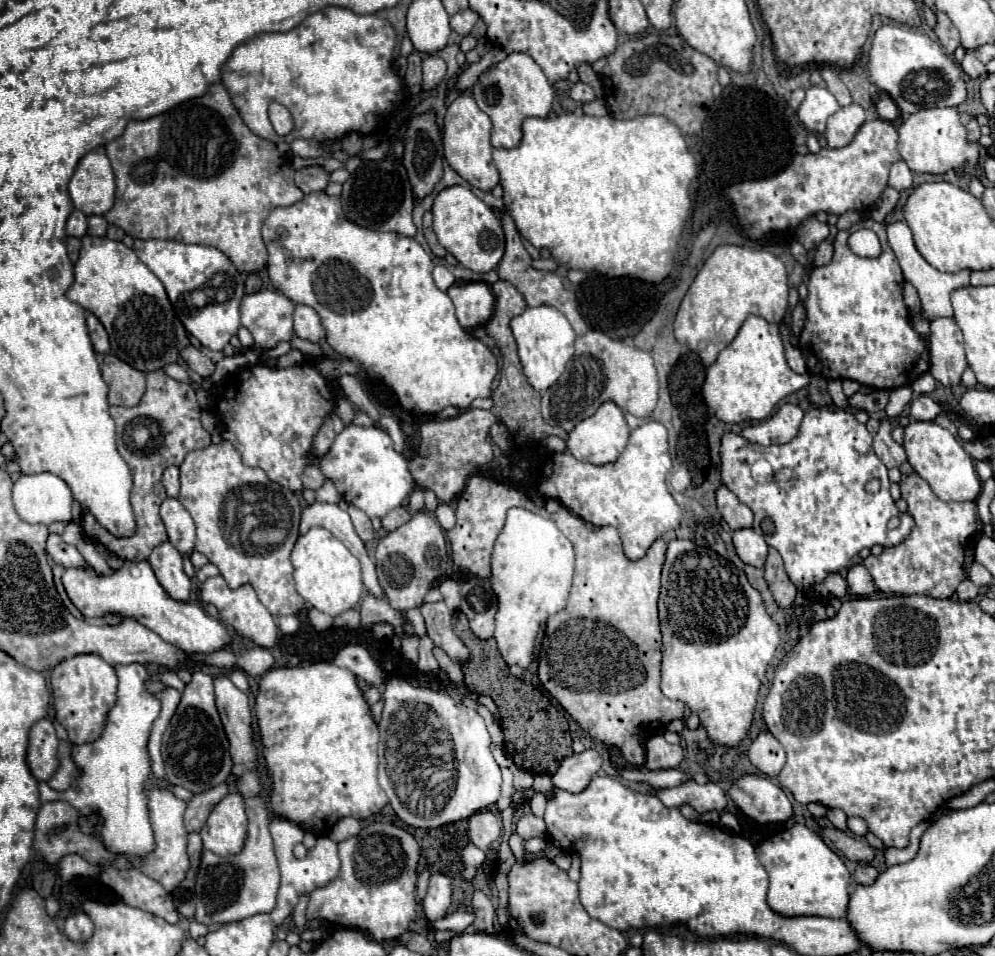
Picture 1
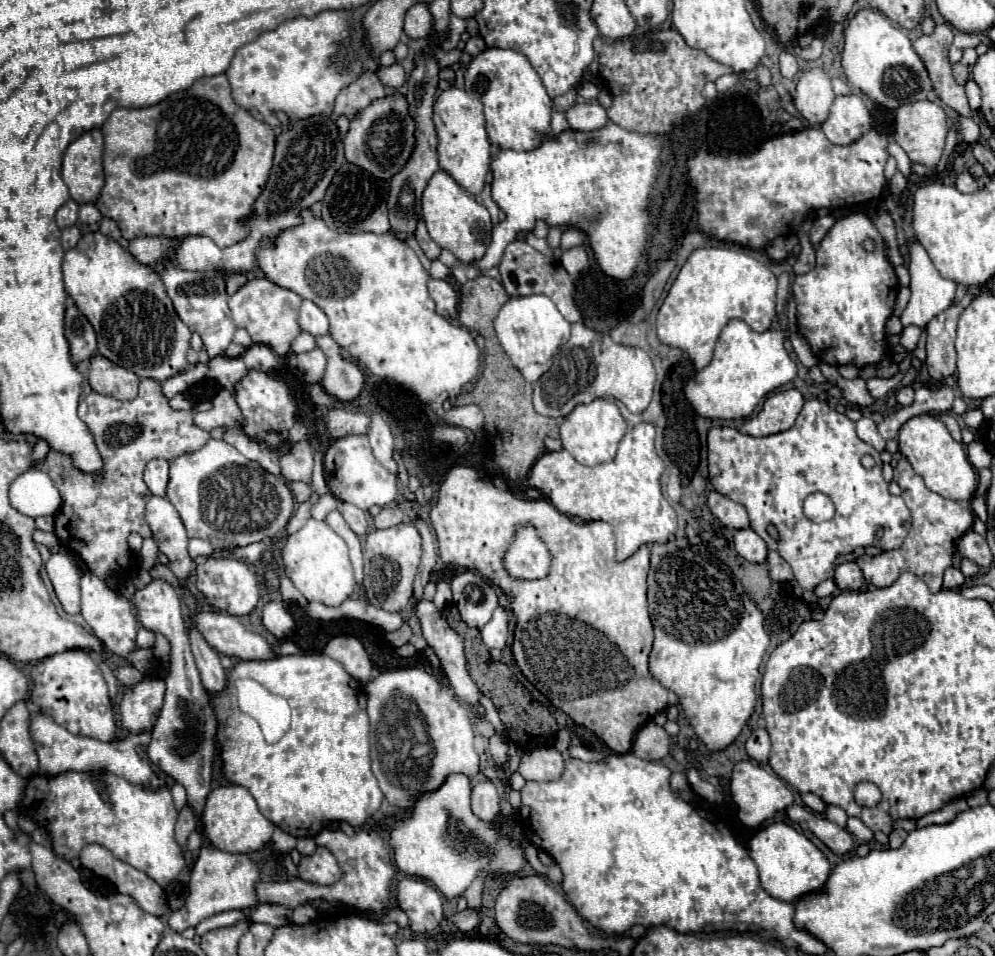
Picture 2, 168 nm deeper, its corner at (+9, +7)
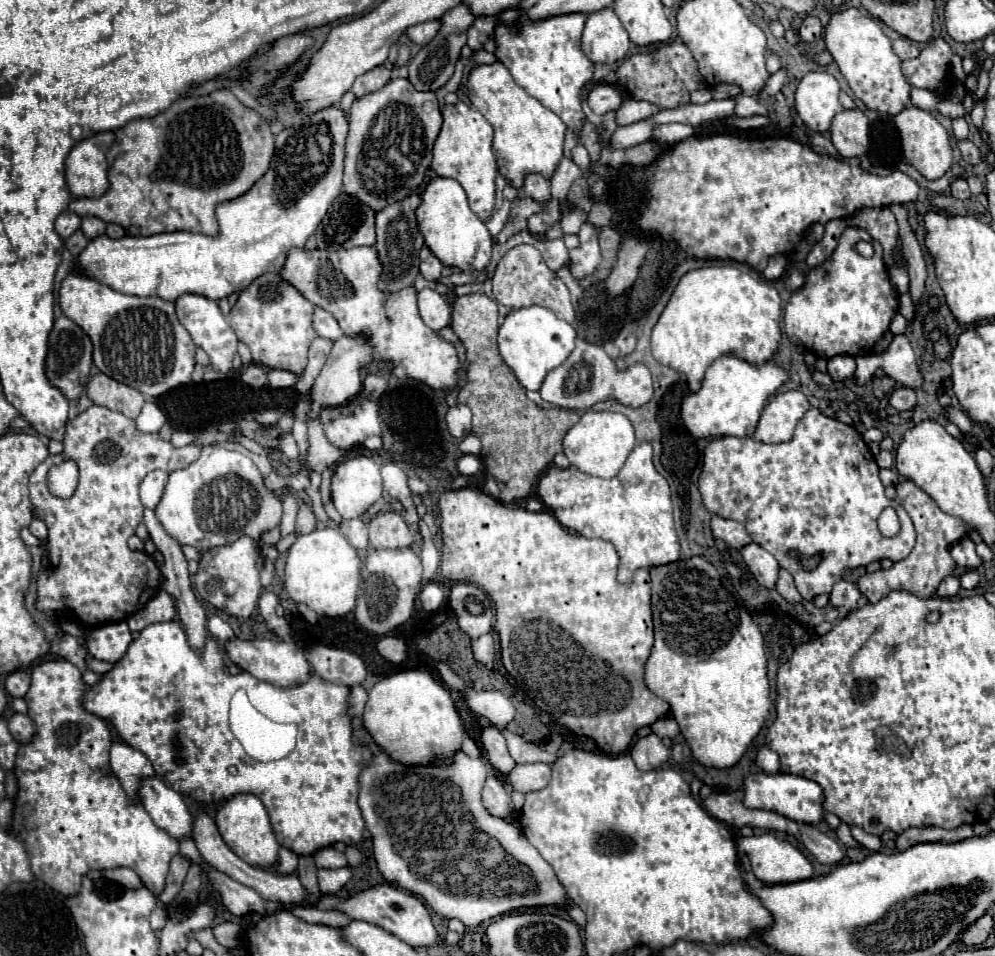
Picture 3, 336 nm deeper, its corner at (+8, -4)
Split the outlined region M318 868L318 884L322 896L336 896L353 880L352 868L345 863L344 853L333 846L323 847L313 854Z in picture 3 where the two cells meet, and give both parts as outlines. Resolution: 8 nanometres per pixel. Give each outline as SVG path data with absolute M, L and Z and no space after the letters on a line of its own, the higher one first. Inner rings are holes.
M333 846L323 847L313 854L315 865L320 868L341 868L346 865L344 853Z
M347 864L341 868L318 868L318 884L322 896L336 896L353 880L354 873Z

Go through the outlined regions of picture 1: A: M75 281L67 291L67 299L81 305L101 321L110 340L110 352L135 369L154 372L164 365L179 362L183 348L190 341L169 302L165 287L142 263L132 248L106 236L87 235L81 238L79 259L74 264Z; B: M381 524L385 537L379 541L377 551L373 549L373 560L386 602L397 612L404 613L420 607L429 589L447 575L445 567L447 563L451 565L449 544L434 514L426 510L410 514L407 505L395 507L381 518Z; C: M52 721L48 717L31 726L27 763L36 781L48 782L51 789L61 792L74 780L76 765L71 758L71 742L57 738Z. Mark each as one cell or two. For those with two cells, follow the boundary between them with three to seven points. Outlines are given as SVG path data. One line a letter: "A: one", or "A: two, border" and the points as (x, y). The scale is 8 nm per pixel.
A: one
B: two, border (412, 514), (404, 523), (393, 530), (385, 532)
C: two, border (60, 741), (57, 747), (58, 766), (48, 781)

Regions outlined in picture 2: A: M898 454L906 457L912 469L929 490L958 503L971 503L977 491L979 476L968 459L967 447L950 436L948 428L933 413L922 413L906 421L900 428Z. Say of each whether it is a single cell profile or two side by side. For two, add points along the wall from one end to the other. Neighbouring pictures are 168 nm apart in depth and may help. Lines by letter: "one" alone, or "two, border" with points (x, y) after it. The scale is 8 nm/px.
A: one

